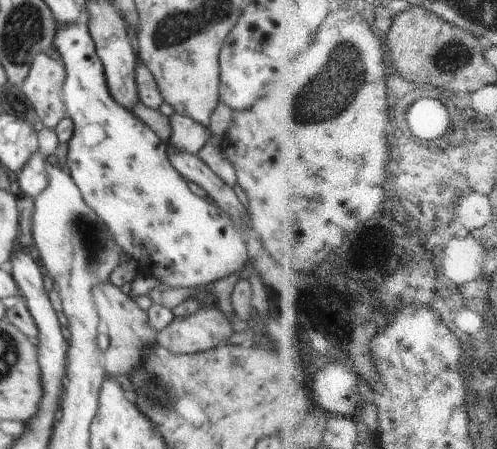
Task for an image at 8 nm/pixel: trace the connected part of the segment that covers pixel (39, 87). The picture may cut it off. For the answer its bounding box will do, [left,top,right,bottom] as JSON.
[20,53,68,129]

